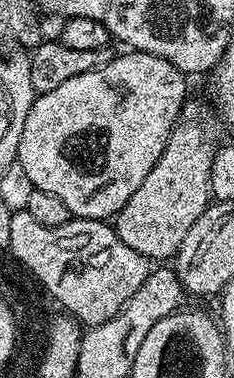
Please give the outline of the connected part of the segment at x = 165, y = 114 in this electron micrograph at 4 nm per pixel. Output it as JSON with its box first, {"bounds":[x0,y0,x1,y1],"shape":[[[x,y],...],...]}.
{"bounds":[16,49,188,221],"shape":[[[133,49],[127,50],[125,53],[127,55],[115,54],[103,67],[97,67],[88,73],[80,73],[80,77],[71,77],[69,81],[64,81],[64,85],[58,86],[57,89],[41,92],[35,98],[32,109],[24,121],[24,133],[20,133],[16,161],[20,165],[24,165],[34,190],[52,193],[56,197],[60,197],[60,201],[64,201],[64,205],[68,205],[71,216],[79,219],[106,221],[117,216],[119,209],[128,201],[128,197],[132,197],[132,193],[136,193],[136,189],[140,189],[144,177],[148,177],[148,173],[152,173],[152,165],[156,165],[156,161],[160,161],[160,153],[164,153],[164,145],[168,145],[168,133],[172,133],[174,122],[178,120],[180,109],[186,104],[188,98],[188,92],[186,92],[187,76],[183,75],[180,69],[176,69],[176,65],[172,65],[168,61],[164,61],[164,57],[156,57],[152,53]]]}

